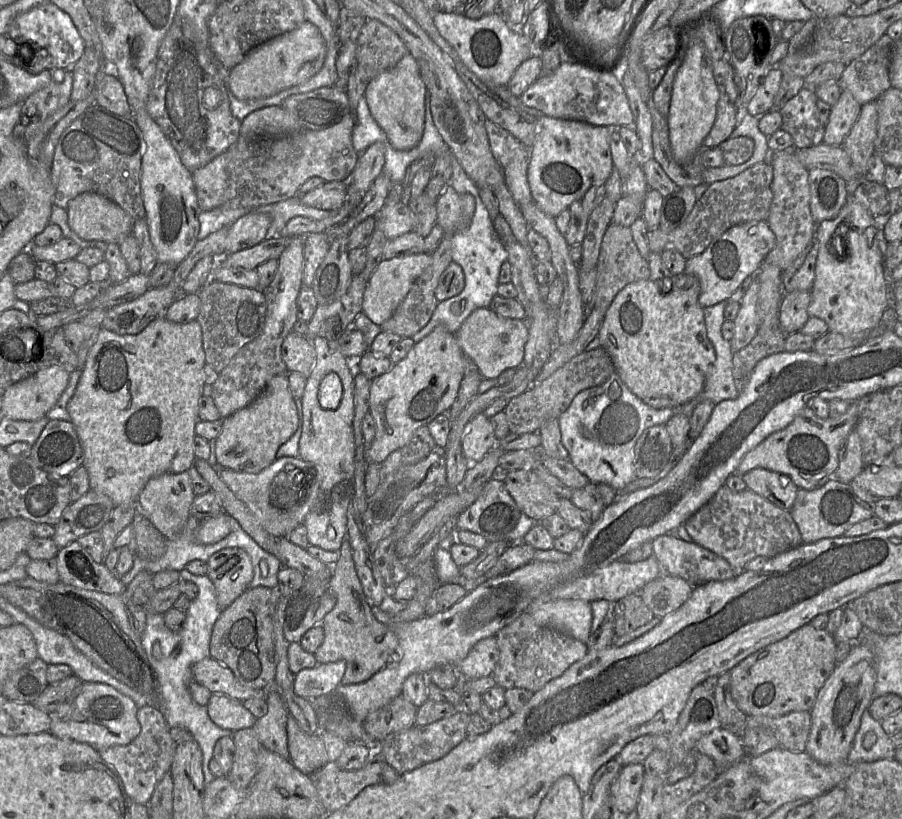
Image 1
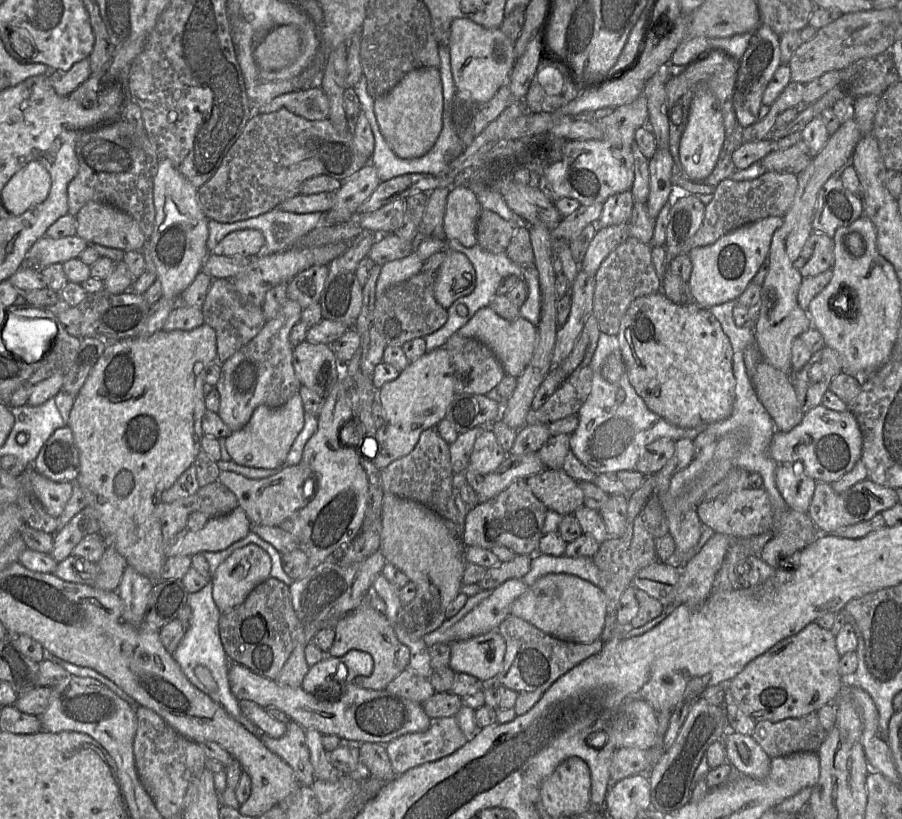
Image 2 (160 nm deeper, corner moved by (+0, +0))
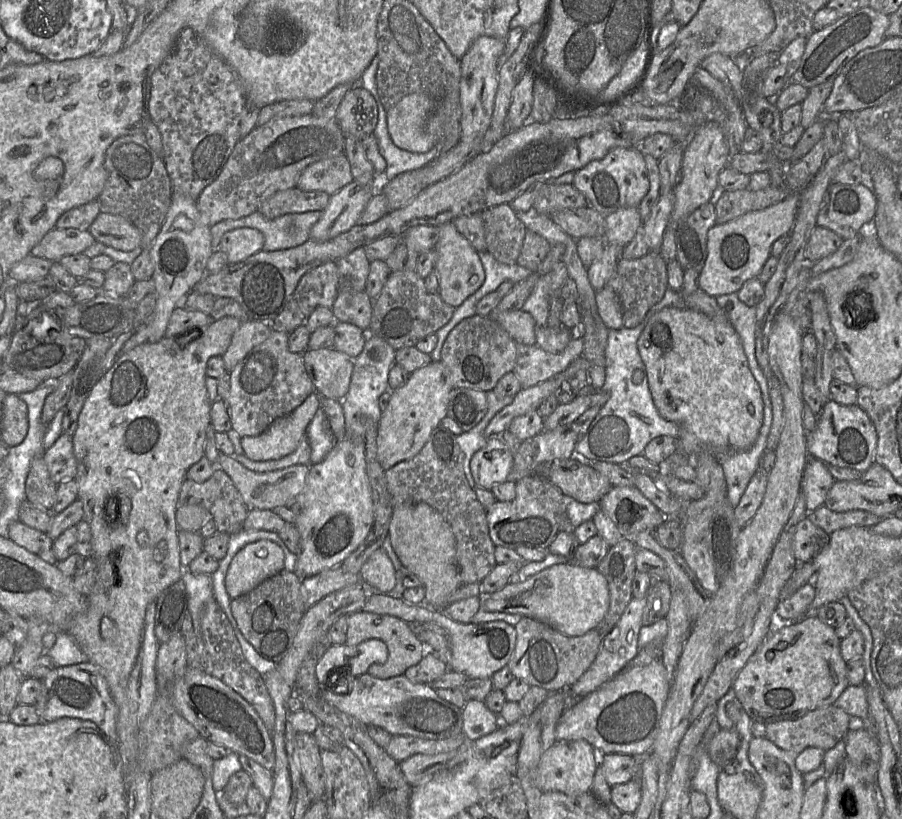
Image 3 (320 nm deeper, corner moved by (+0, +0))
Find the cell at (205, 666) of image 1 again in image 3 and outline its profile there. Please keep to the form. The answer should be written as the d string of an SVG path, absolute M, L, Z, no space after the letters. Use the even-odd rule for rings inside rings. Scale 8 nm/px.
M366 673L350 681L345 695L336 689L324 688L322 696L328 703L366 726L383 728L392 736L442 740L463 733L462 708L440 698L429 684L414 683L404 674L379 679Z

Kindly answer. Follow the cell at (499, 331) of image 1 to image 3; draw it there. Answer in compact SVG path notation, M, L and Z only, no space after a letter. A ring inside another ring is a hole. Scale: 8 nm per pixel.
M517 310L491 313L489 316L501 325L517 344L536 344L536 322L529 313Z

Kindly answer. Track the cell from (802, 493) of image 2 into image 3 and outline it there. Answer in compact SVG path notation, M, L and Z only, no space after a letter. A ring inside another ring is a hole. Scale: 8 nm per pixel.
M808 458L800 485L800 493L805 497L807 512L824 505L834 482L833 476L822 461Z

